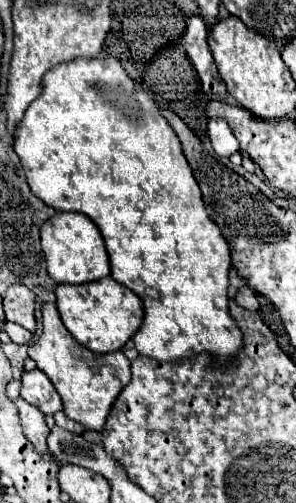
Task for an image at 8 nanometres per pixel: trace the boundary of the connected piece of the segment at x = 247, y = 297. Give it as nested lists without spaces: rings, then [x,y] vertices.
[[[247,285],[239,289],[239,293],[235,295],[235,299],[237,299],[237,303],[239,303],[241,307],[245,307],[245,309],[253,309],[253,311],[257,311],[257,309],[259,309],[257,293],[255,293],[251,287],[247,287]]]

